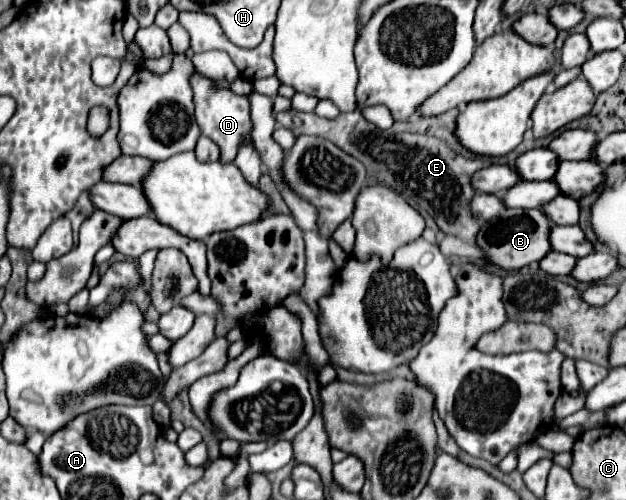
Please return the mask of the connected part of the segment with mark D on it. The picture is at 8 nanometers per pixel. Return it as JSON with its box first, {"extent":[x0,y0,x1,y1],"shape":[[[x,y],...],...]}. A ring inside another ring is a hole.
{"extent":[191,74,253,164],"shape":[[[201,74],[191,78],[191,86],[195,92],[195,118],[201,128],[201,134],[211,138],[219,146],[219,150],[221,150],[219,162],[221,164],[233,162],[243,144],[253,144],[253,140],[251,140],[253,122],[251,122],[251,114],[249,114],[249,98],[237,96],[231,90],[229,92],[217,90],[213,86],[213,82]]]}

